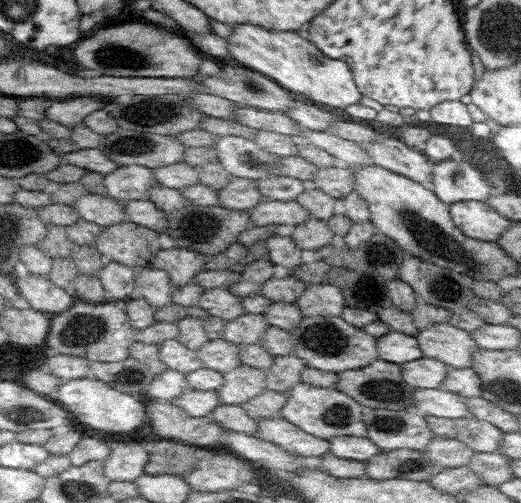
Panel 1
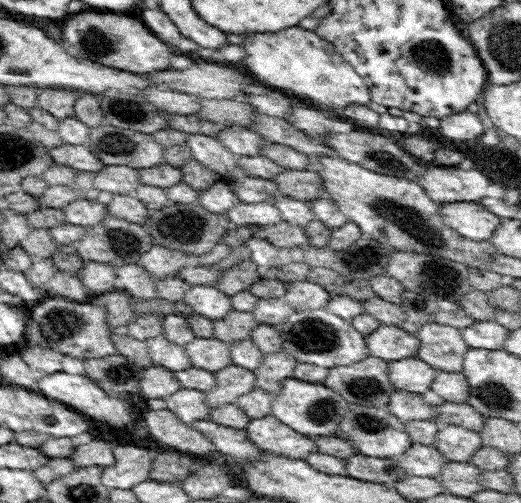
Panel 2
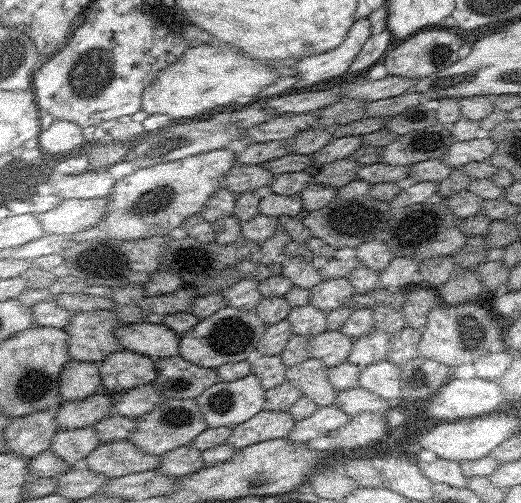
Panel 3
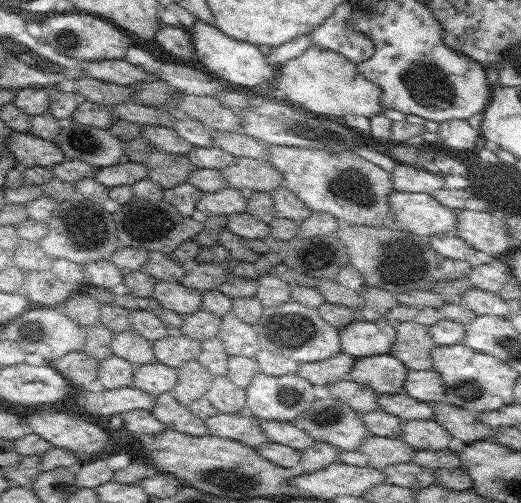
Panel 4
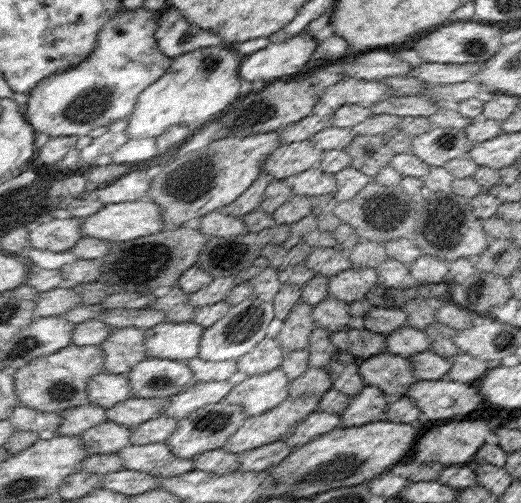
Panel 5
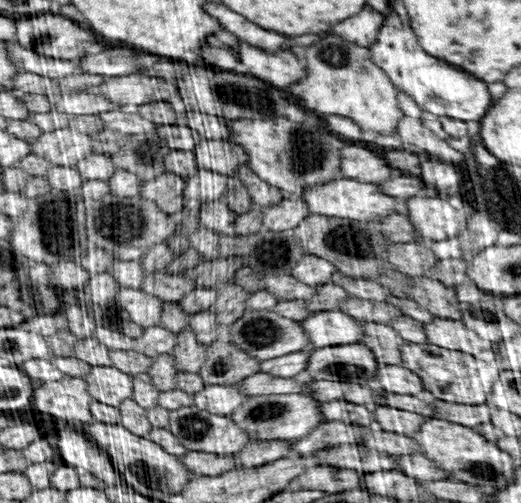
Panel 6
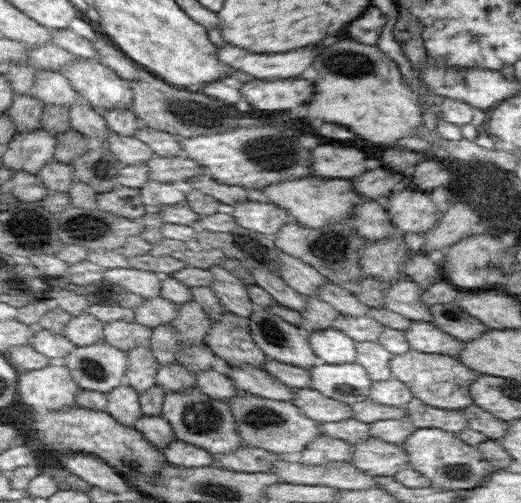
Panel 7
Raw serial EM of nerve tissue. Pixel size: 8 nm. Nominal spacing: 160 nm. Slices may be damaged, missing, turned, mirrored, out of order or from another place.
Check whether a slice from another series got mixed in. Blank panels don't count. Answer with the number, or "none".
none

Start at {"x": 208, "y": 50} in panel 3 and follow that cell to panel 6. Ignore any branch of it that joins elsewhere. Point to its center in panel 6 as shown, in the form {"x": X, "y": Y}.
{"x": 340, "y": 78}

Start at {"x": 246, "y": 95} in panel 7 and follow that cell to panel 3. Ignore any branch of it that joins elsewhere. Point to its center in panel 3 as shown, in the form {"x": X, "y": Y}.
{"x": 321, "y": 68}

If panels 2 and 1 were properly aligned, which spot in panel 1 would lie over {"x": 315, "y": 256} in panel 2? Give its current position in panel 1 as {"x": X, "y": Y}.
{"x": 321, "y": 251}

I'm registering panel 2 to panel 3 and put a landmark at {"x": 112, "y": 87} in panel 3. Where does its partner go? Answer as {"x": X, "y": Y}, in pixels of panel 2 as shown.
{"x": 405, "y": 82}

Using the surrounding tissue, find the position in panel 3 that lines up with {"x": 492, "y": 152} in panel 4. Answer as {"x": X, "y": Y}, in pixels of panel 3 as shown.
{"x": 28, "y": 158}

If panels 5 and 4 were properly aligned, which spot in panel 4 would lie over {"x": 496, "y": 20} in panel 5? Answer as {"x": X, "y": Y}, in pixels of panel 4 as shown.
{"x": 31, "y": 7}

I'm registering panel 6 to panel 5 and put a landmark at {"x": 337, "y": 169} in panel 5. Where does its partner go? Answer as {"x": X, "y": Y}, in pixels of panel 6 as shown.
{"x": 195, "y": 178}

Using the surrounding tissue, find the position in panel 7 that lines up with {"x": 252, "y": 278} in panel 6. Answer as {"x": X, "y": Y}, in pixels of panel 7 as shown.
{"x": 261, "y": 276}

